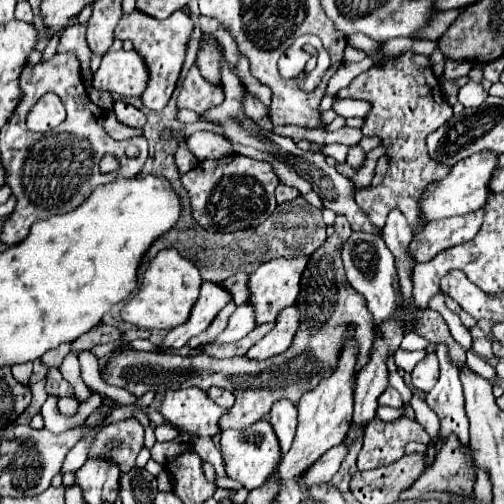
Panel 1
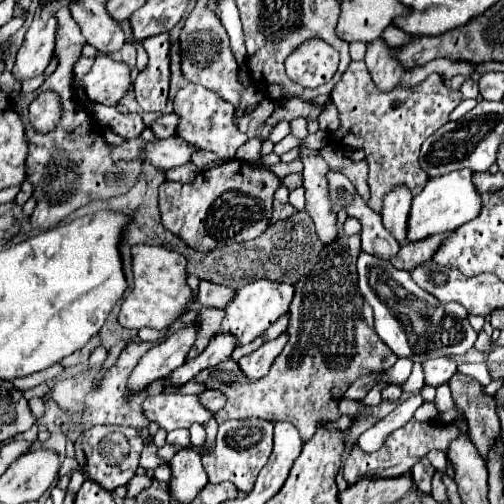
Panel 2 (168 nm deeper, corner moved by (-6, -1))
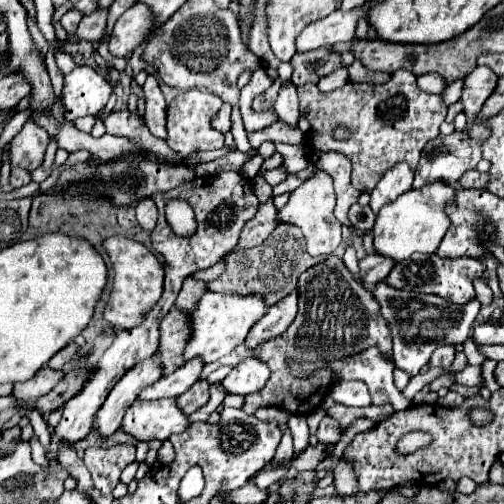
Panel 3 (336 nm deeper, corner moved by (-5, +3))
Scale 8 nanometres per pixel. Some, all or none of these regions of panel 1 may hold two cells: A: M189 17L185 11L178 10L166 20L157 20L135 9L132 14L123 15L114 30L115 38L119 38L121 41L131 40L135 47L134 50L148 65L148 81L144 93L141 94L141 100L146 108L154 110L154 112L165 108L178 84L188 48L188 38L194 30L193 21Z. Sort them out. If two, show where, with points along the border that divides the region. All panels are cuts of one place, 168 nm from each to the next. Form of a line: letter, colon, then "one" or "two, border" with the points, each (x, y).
A: one

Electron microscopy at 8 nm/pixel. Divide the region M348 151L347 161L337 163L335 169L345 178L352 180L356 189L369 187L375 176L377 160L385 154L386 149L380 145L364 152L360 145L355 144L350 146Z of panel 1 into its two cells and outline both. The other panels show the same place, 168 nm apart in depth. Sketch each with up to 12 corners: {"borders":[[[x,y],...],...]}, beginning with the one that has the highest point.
{"borders":[[[358,144],[349,147],[348,166],[361,167],[365,153]],[[383,146],[365,153],[361,167],[336,164],[339,174],[352,180],[356,189],[370,186]]]}

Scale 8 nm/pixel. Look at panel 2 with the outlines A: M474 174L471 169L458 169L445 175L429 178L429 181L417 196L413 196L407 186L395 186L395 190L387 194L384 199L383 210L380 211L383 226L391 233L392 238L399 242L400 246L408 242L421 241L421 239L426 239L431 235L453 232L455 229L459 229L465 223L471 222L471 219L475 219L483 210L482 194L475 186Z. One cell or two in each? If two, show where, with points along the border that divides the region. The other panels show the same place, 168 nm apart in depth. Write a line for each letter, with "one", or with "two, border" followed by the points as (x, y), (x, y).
A: two, border (414, 196), (407, 220), (406, 239), (408, 241)

